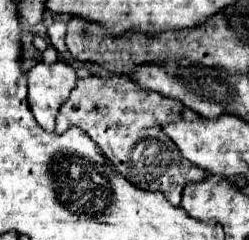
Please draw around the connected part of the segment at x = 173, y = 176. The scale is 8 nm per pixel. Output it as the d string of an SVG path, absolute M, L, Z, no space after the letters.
M90 76L78 80L74 92L70 92L66 104L62 104L56 118L56 132L62 134L70 126L82 128L126 180L142 190L160 190L172 206L180 206L182 188L188 182L206 176L202 168L182 158L176 144L162 132L164 122L180 118L180 106L178 100L164 98L152 90L142 90L124 76Z

